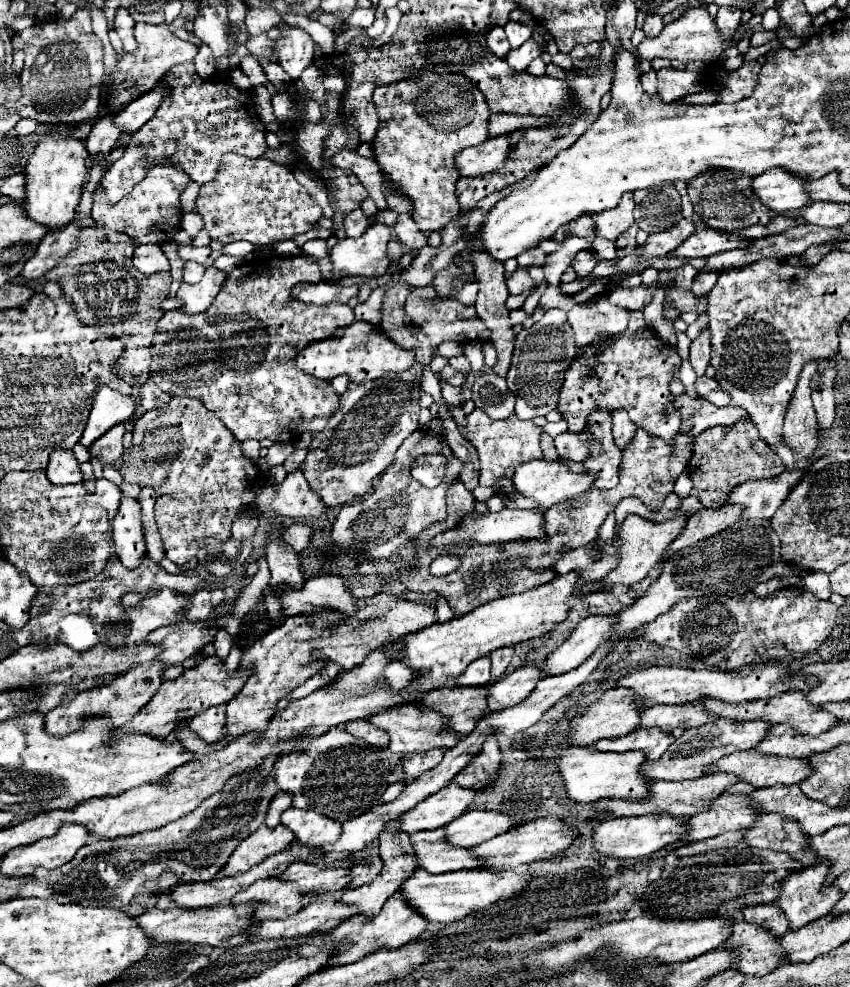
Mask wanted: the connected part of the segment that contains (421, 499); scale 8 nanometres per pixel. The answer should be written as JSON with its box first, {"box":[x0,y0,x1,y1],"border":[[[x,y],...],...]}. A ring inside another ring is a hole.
{"box":[332,429,462,557],"border":[[[422,429],[414,431],[398,449],[396,461],[392,463],[392,467],[384,471],[384,475],[376,479],[376,487],[366,497],[362,497],[364,501],[356,501],[348,507],[342,507],[334,523],[332,537],[338,541],[340,547],[352,545],[352,547],[366,549],[368,545],[368,551],[374,557],[392,555],[402,545],[414,541],[418,533],[424,531],[428,525],[436,521],[444,521],[444,517],[448,515],[446,513],[446,491],[448,491],[448,485],[452,485],[452,481],[458,479],[460,471],[462,471],[462,461],[452,455],[452,449],[448,447],[442,435],[430,435],[428,431],[422,431]],[[420,453],[441,453],[447,457],[444,481],[434,489],[420,485],[410,475],[410,465]],[[360,539],[366,539],[366,543],[362,543]]]}

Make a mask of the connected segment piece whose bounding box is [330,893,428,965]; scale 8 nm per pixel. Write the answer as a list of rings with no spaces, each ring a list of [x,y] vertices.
[[[396,893],[392,895],[392,899],[388,899],[384,903],[384,907],[380,909],[378,915],[374,915],[374,919],[366,919],[364,915],[354,915],[352,919],[344,921],[340,927],[332,929],[330,935],[336,939],[336,943],[340,945],[340,953],[336,953],[330,961],[330,965],[346,965],[346,963],[356,963],[360,959],[364,959],[366,955],[370,955],[372,951],[376,951],[378,947],[402,947],[410,941],[416,941],[420,937],[422,931],[426,931],[428,921],[412,907],[408,907],[408,901]]]

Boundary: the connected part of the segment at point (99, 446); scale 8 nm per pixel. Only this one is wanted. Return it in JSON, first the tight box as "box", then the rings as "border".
{"box":[88,425,126,465],"border":[[[116,425],[112,427],[110,431],[106,431],[100,439],[96,439],[88,451],[92,457],[96,457],[102,465],[114,465],[122,453],[124,453],[124,447],[122,447],[122,437],[126,433],[126,427],[124,425]]]}

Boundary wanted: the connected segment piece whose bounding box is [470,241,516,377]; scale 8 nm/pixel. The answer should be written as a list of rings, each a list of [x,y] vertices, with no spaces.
[[[476,241],[476,245],[470,249],[470,257],[476,265],[476,281],[480,285],[478,291],[478,299],[476,299],[476,313],[478,317],[486,323],[486,327],[492,331],[492,343],[498,351],[498,363],[496,367],[492,367],[492,371],[500,377],[506,377],[508,369],[510,369],[510,361],[512,361],[512,351],[514,351],[514,341],[516,341],[516,333],[514,327],[510,325],[510,311],[506,307],[506,299],[508,299],[508,289],[506,289],[506,277],[504,277],[504,263],[492,259],[492,255],[488,255],[488,251],[484,251],[484,245],[480,241]]]

